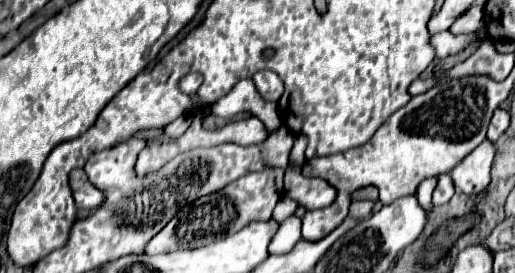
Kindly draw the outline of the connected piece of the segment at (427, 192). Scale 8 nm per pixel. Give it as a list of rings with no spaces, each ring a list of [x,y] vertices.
[[[431,177],[431,179],[425,179],[419,189],[417,189],[417,201],[421,207],[425,207],[427,211],[433,209],[433,203],[431,203],[431,195],[433,195],[433,189],[435,189],[435,183],[437,183],[437,177]]]

